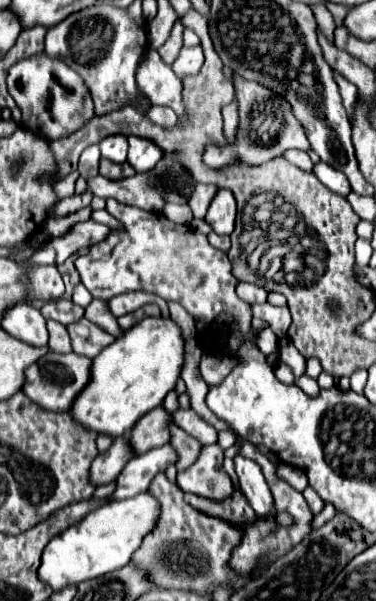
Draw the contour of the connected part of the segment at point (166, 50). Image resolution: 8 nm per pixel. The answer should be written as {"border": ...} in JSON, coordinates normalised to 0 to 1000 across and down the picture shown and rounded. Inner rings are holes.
{"border":[[[468,35],[463,48],[457,48],[457,55],[452,55],[452,62],[447,62],[447,68],[420,82],[426,95],[431,95],[447,108],[457,108],[457,105],[468,101],[473,88],[479,88],[479,78],[484,78],[484,52],[489,52],[484,38]]]}

